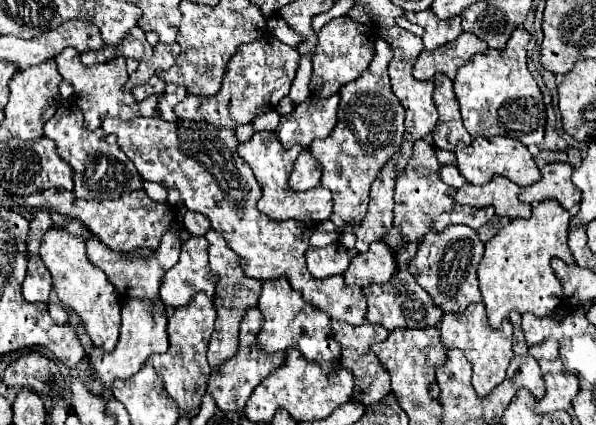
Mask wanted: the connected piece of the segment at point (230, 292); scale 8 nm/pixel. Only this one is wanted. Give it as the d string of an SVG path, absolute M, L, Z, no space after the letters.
M214 230L206 234L206 240L210 242L210 268L214 274L218 274L218 288L214 296L214 306L216 306L216 326L208 344L208 362L212 372L216 372L226 360L230 360L238 352L238 332L240 332L240 322L246 314L248 308L254 308L258 304L258 292L262 290L262 282L250 280L242 268L238 268L238 256L230 252L228 244L218 236Z

